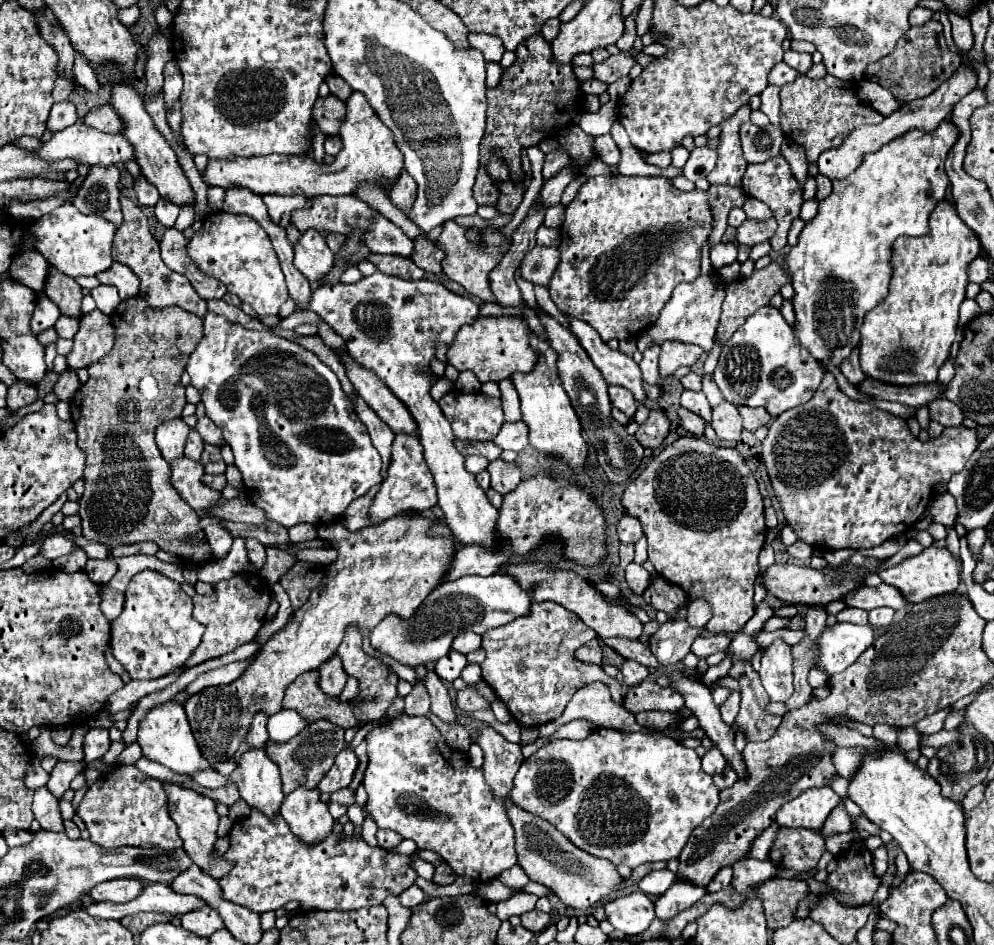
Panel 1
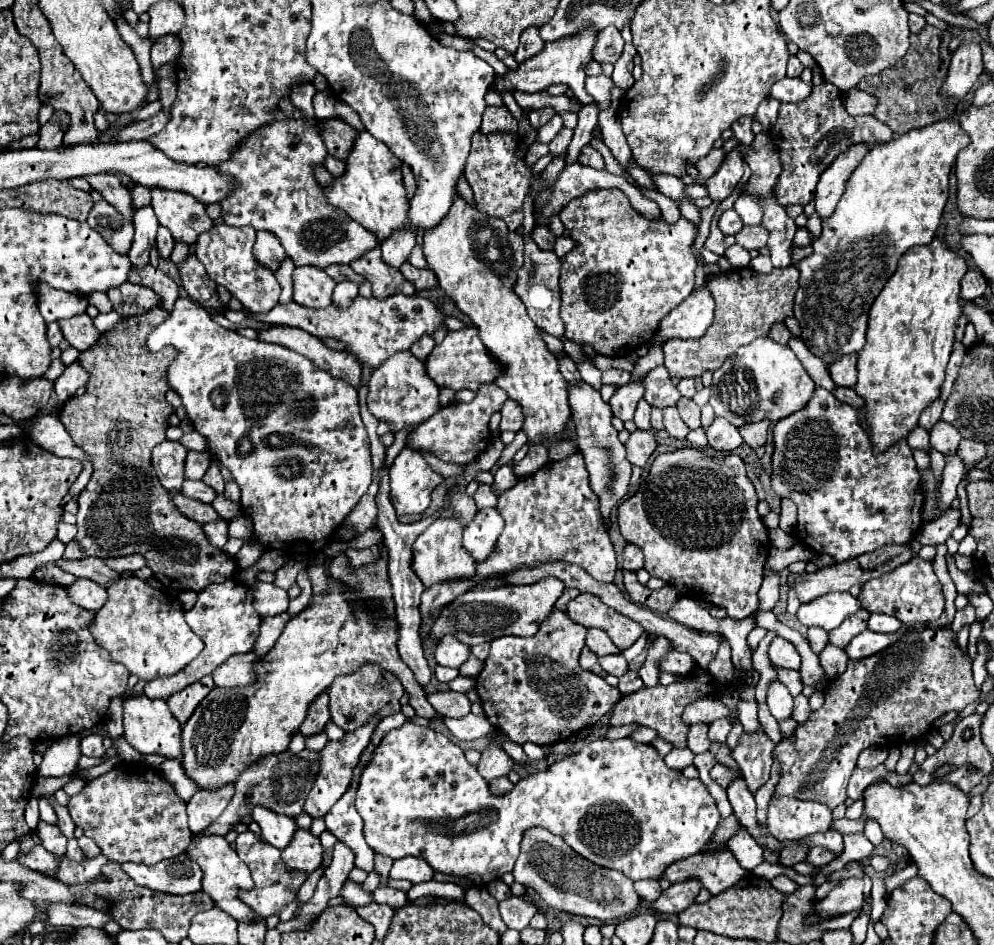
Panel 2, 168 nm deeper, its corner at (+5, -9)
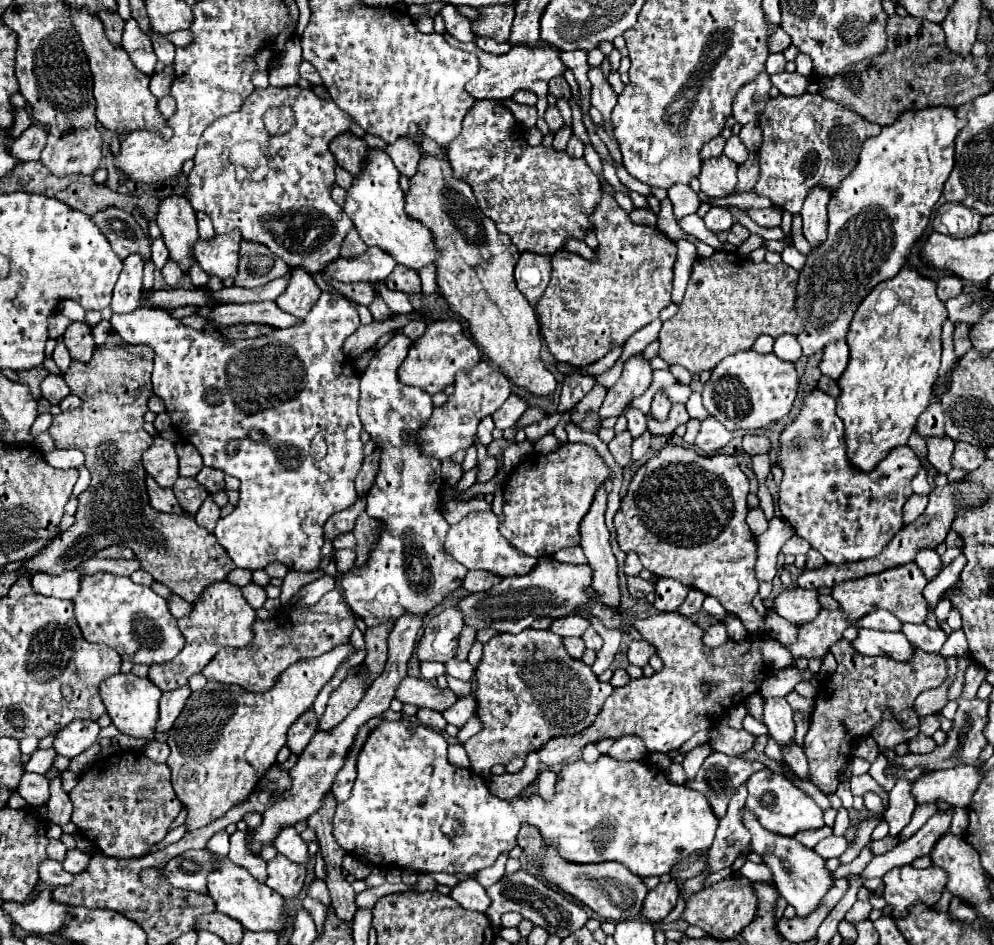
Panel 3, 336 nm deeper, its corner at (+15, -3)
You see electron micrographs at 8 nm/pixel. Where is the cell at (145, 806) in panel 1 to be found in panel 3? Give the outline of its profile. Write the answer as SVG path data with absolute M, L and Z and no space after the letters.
M117 752L113 756L97 760L87 772L79 776L77 786L69 794L73 802L73 824L77 830L93 844L99 846L105 856L113 858L139 858L147 854L155 844L159 844L171 822L181 812L181 802L171 788L171 772L167 764L151 762L143 752Z

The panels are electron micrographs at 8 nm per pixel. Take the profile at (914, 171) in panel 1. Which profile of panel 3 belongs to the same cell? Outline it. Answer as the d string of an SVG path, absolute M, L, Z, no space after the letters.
M933 106L933 108L909 110L909 112L901 112L901 116L899 116L893 124L883 126L883 130L881 130L879 136L873 136L873 138L865 140L855 170L841 182L839 190L835 192L835 196L833 196L831 202L829 202L829 236L827 236L827 240L825 240L821 246L817 246L811 254L807 254L807 264L805 264L805 268L803 268L801 274L799 274L799 282L797 282L797 294L799 294L799 298L797 298L795 304L797 304L797 314L799 314L799 316L803 318L803 322L805 322L805 332L801 332L801 334L797 336L797 340L799 340L801 348L803 348L803 356L811 356L811 354L819 352L821 348L825 348L829 342L845 338L845 336L847 336L847 330L849 330L849 322L851 322L851 318L853 318L853 314L855 314L855 310L857 310L857 306L863 302L863 298L865 298L877 284L881 284L881 282L885 282L885 280L897 276L897 272L899 272L901 266L905 264L905 256L907 256L909 248L913 246L913 242L915 242L915 240L923 234L923 230L927 228L929 218L931 218L931 212L933 212L933 206L935 206L935 202L941 198L943 184L945 184L945 180L949 178L949 174L951 174L951 170L953 170L953 164L955 164L955 162L953 162L953 158L955 158L955 138L957 138L957 134L959 134L957 122L959 122L959 130L961 130L961 128L965 126L965 122L955 116L955 110L953 110L953 108Z

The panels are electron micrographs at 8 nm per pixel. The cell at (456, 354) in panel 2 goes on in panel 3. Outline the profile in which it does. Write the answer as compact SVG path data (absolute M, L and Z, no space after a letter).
M435 320L427 324L427 330L423 336L419 336L411 348L403 364L399 366L399 382L407 386L417 386L425 390L427 394L443 392L445 386L453 384L455 372L463 368L473 368L473 340L469 340L463 332L463 326L459 320Z

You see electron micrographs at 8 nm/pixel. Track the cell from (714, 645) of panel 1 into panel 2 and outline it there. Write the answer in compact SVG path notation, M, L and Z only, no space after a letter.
M669 652L663 660L661 660L661 672L677 672L677 674L691 674L691 670L695 668L695 660L691 658L691 654L685 652Z

